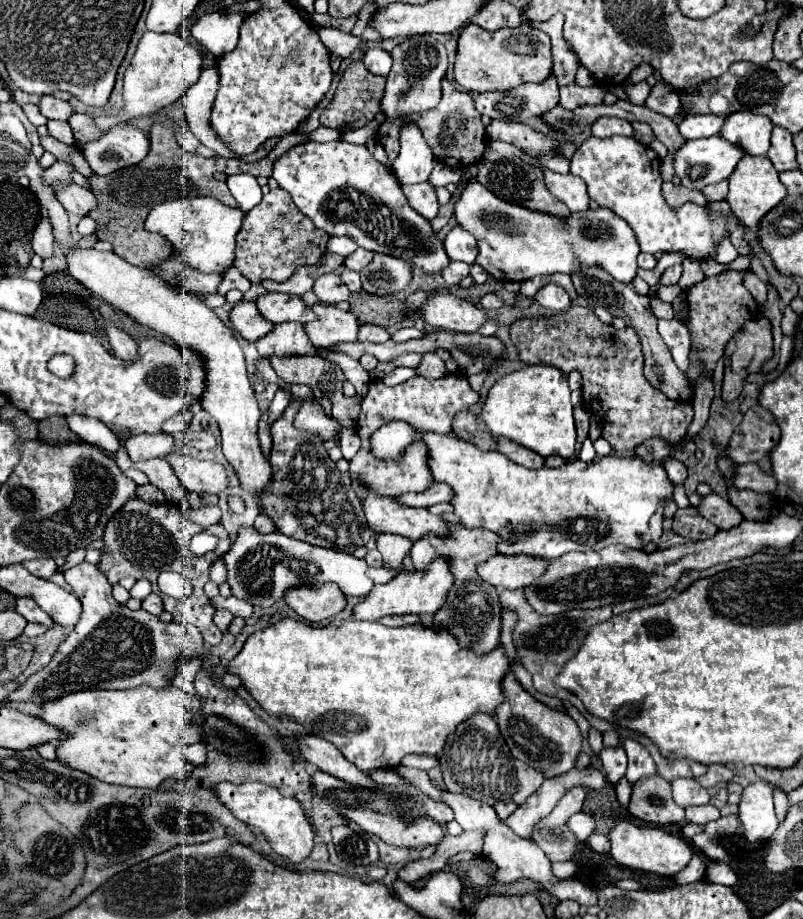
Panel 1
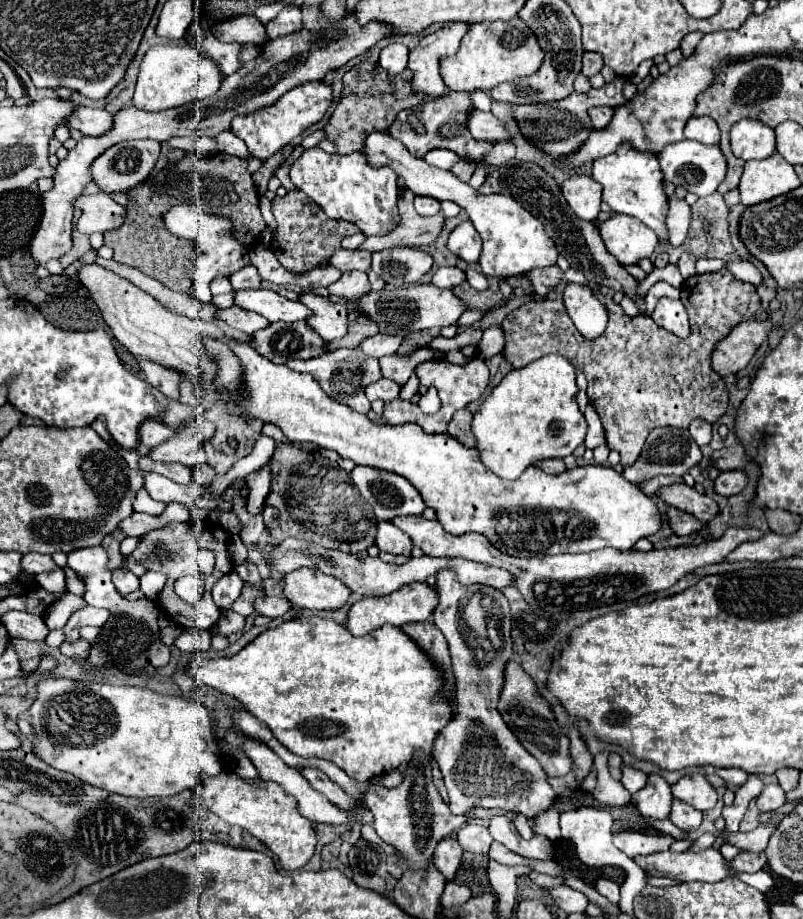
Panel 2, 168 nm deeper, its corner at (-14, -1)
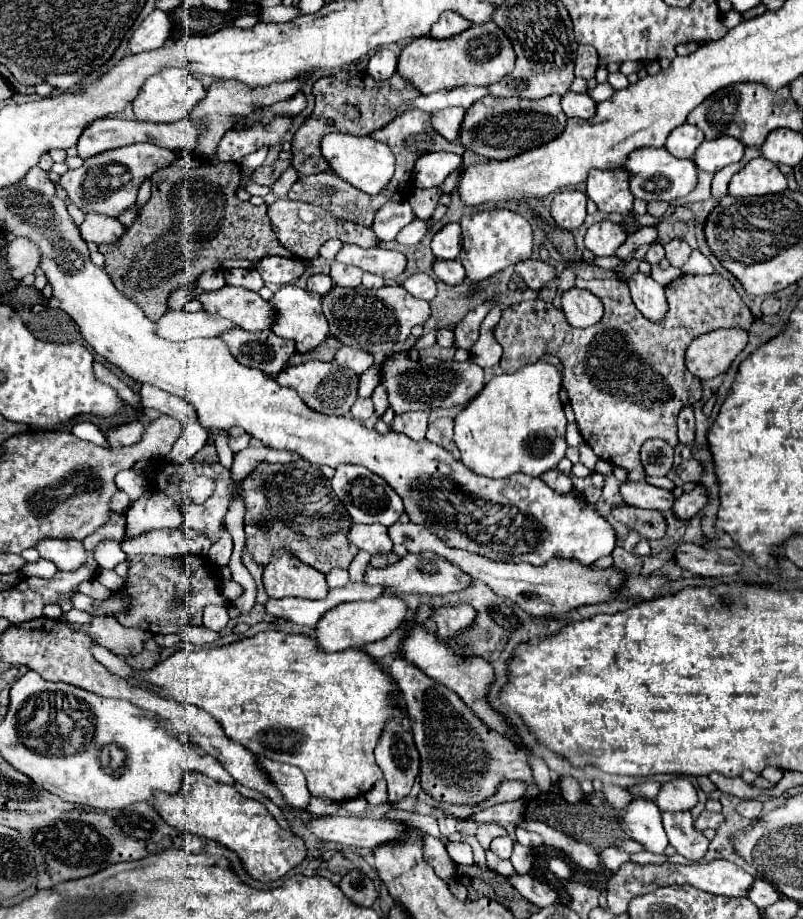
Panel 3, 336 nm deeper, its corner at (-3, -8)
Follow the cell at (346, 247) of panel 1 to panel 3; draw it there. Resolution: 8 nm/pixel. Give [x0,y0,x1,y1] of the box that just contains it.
[321,239,343,259]

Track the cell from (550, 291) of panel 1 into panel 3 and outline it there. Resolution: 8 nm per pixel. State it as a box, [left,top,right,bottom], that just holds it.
[561,289,603,329]

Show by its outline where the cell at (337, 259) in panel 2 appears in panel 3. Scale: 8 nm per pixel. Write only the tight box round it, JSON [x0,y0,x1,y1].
[257,255,311,285]

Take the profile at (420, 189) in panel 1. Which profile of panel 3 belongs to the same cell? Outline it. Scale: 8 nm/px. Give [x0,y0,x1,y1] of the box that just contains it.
[373,201,415,241]

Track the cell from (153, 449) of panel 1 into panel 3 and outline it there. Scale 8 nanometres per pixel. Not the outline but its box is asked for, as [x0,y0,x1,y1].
[107,421,145,447]

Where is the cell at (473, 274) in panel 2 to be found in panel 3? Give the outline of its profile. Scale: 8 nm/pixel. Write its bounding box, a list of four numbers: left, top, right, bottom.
[433,261,465,285]

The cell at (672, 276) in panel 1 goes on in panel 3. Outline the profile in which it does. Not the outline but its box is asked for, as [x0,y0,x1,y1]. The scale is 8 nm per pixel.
[665,239,691,267]

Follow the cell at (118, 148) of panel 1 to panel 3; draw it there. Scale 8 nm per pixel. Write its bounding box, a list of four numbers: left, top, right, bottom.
[59,143,177,217]

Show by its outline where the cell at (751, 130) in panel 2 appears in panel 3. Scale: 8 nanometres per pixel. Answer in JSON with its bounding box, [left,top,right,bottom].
[695,135,745,173]

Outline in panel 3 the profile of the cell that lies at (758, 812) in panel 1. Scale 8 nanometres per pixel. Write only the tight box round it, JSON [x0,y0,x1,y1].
[737,799,763,819]

